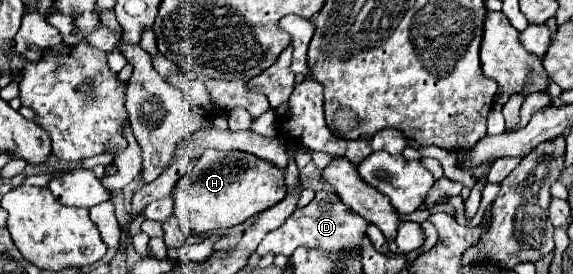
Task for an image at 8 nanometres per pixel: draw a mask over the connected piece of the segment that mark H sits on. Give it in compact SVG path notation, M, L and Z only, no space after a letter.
M206 150L194 172L180 178L174 188L174 214L184 235L202 235L212 230L226 230L238 226L278 204L286 196L284 172L270 162L250 154L236 156L234 152Z

